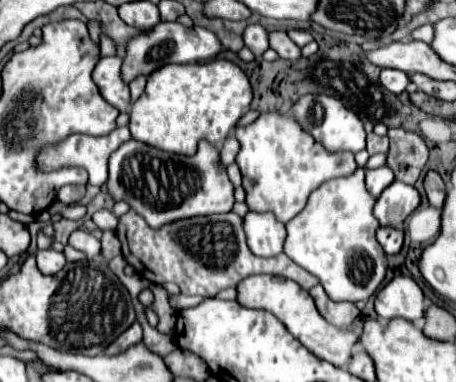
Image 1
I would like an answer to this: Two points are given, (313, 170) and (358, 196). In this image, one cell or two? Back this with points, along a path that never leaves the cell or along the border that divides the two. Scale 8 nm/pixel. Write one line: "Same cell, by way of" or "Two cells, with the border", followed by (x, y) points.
Two cells, with the border (285, 224), (306, 208), (310, 195), (322, 183), (336, 177), (350, 175), (357, 167)

